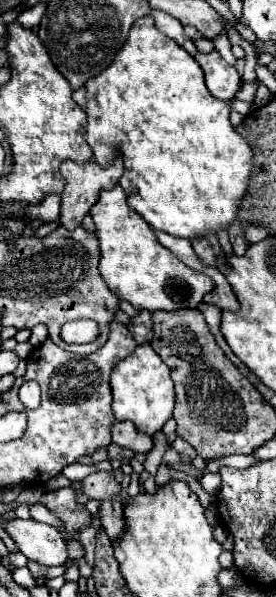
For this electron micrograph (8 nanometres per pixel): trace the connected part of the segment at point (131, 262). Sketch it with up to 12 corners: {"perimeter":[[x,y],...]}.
{"perimeter":[[121,185],[91,215],[99,273],[133,309],[197,307],[213,289],[157,241]]}

